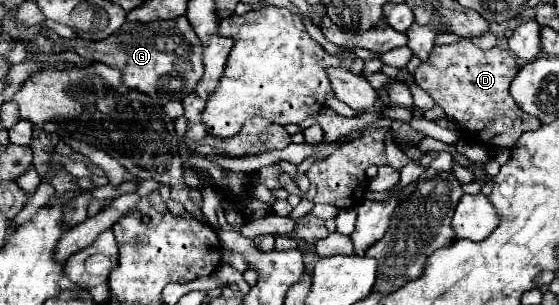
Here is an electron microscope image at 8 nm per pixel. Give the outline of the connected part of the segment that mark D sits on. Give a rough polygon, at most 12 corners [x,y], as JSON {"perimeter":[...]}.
{"perimeter":[[434,46],[416,84],[484,148],[540,128],[512,52]]}

